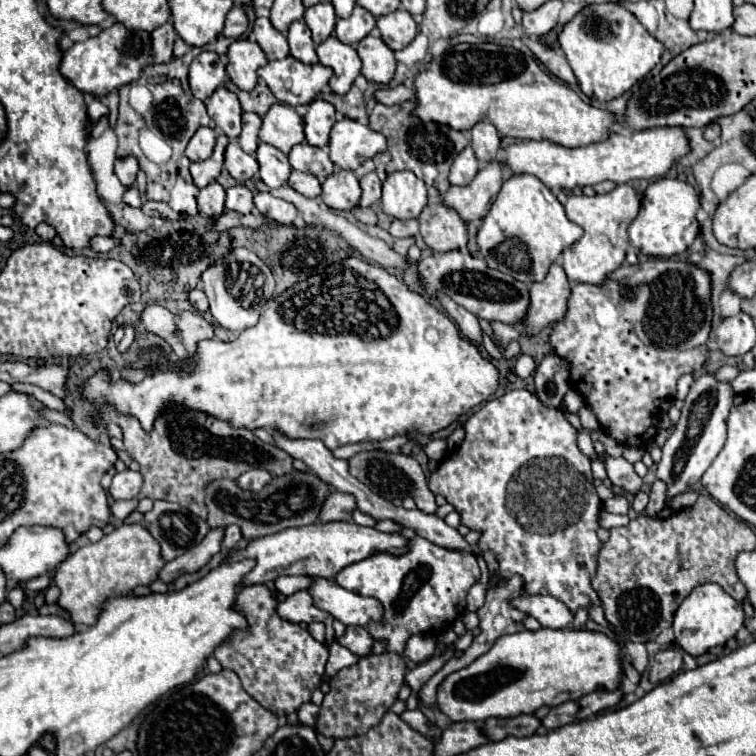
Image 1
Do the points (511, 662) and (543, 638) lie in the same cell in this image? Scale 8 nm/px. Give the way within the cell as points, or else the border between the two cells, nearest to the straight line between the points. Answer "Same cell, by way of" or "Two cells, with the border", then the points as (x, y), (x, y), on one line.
Same cell, by way of (514, 652)

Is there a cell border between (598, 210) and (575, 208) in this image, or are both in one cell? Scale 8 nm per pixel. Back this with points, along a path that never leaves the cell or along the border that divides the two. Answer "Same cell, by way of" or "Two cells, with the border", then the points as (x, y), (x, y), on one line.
Same cell, by way of (586, 208)

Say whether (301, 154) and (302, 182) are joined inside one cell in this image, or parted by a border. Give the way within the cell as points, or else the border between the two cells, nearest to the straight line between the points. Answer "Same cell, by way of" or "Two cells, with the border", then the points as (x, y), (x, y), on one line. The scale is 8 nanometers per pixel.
Two cells, with the border (293, 170), (303, 171), (304, 173), (311, 173), (312, 175), (314, 175), (314, 177), (318, 178), (318, 181), (320, 181), (321, 184)

